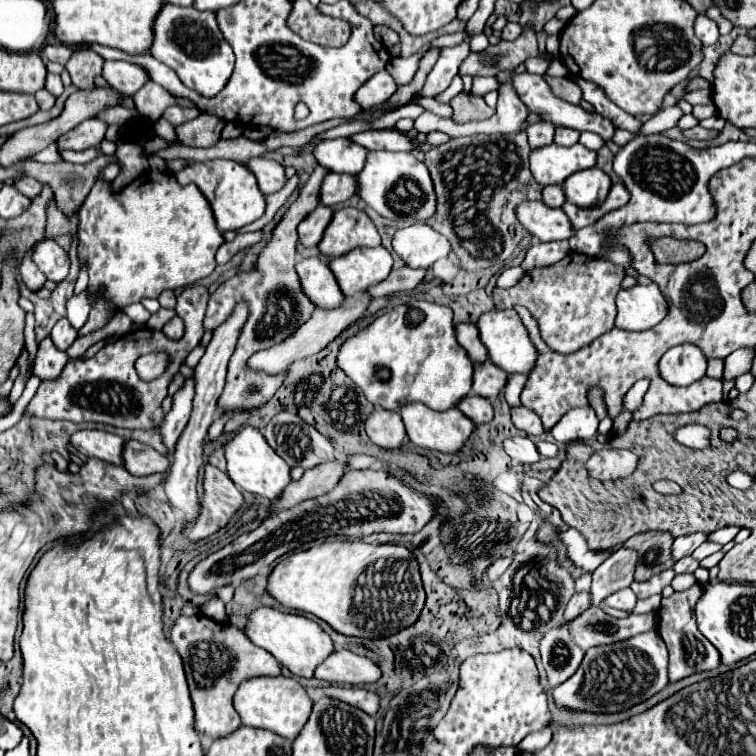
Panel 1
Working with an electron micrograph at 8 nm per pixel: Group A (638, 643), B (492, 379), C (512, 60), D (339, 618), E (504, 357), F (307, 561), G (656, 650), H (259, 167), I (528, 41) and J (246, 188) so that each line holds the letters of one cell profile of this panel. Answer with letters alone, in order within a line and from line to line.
A G
B
C I
D F
E
H
J

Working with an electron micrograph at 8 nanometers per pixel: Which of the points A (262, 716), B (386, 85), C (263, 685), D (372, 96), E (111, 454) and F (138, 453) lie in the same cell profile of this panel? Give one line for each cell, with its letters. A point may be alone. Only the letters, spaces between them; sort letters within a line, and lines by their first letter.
A C
B D
E
F

